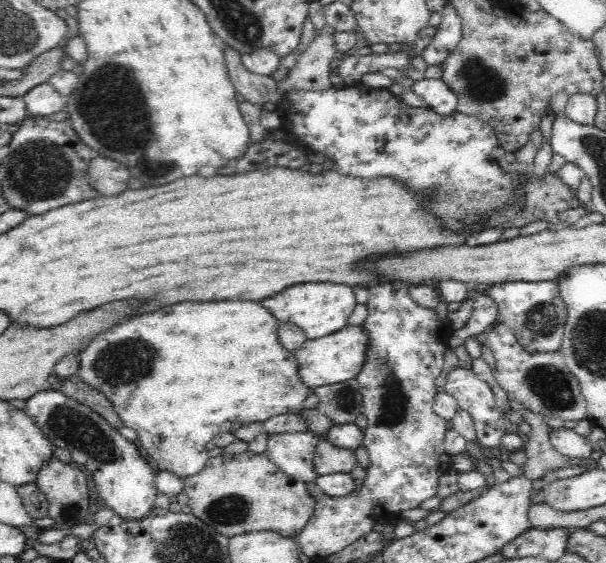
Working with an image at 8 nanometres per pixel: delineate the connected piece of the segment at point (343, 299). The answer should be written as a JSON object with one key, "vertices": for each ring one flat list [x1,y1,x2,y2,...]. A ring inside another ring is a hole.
{"vertices":[[301,283,301,285,289,287,289,289,281,291,279,295,263,301,263,305,279,321,293,323,301,327,307,339,319,339,347,326,347,319,357,304,353,287,335,285,335,283]]}

